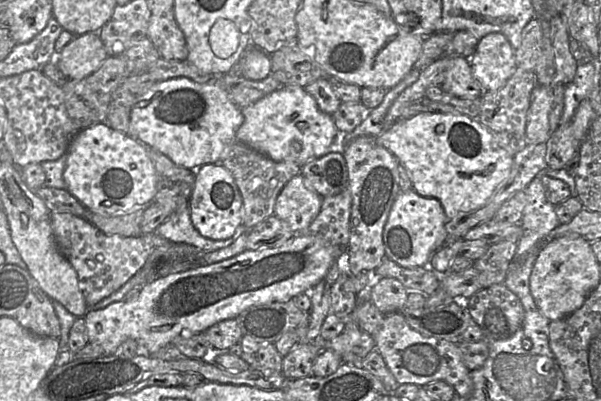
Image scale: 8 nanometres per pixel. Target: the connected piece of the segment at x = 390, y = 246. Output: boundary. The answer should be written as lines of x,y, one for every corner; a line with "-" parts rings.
413,189
401,191
391,207
383,229
385,255
403,267
428,266
430,257
445,243
447,221
438,199
420,196

